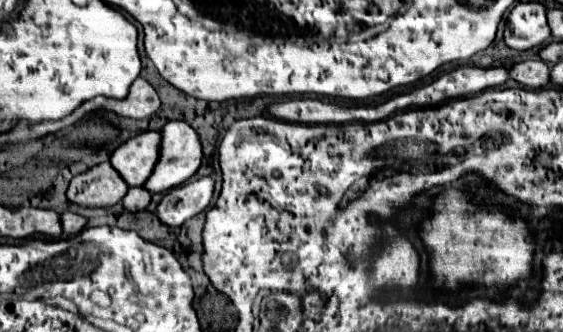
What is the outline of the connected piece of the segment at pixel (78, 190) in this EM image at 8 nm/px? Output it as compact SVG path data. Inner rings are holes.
M101 162L71 180L67 198L81 206L113 206L123 200L127 188L111 162Z

